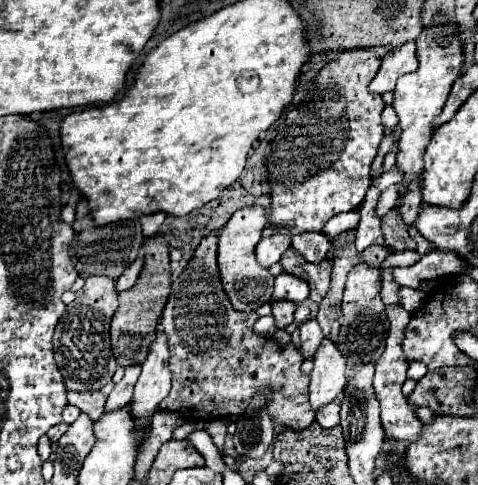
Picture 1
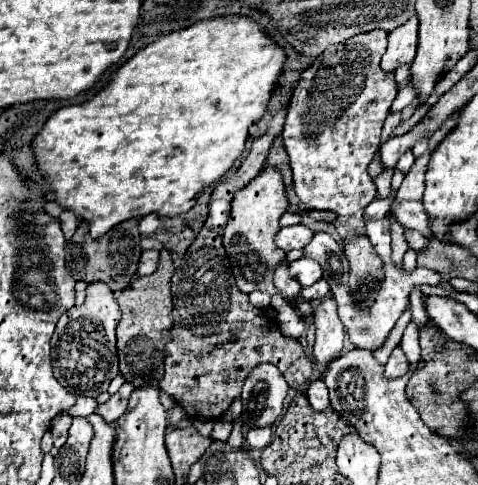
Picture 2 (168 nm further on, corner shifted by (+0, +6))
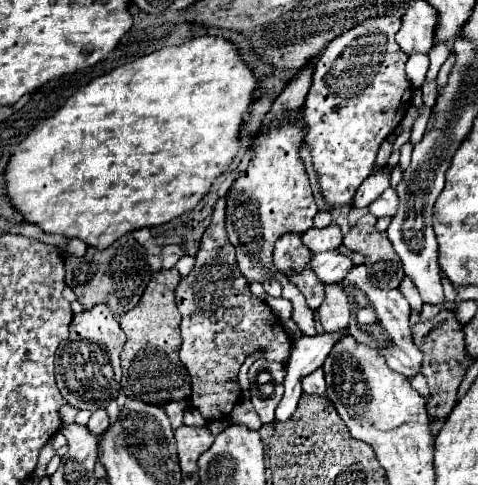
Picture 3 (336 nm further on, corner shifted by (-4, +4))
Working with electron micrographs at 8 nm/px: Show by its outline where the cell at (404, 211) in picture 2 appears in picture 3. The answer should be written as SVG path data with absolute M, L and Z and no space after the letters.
M390 187L386 189L372 205L370 205L370 213L376 217L392 217L394 211L398 211L398 195L396 191Z

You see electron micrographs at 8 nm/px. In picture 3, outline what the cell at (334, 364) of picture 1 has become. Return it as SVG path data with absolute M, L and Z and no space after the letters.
M338 283L326 285L326 297L318 309L318 315L326 333L338 333L348 327L350 305L348 305L348 297L344 295Z

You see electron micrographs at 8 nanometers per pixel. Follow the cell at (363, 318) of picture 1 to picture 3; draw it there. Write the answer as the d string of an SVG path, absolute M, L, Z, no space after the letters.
M364 215L346 235L344 235L344 247L364 255L366 269L370 281L378 289L396 289L400 285L402 263L396 255L396 251L390 247L390 241L386 239L386 233L378 233L374 229L376 217Z

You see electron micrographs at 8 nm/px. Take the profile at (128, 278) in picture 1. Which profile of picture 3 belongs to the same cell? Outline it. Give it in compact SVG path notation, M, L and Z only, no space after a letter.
M166 245L162 249L162 253L160 253L160 257L162 257L162 269L172 269L182 255L184 255L182 247L178 247L178 245Z

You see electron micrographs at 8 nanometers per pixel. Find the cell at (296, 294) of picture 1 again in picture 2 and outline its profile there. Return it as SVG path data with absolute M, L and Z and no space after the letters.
M302 257L294 263L290 263L290 273L294 273L294 277L300 281L302 287L310 287L322 279L320 263L316 259L308 259L308 257Z

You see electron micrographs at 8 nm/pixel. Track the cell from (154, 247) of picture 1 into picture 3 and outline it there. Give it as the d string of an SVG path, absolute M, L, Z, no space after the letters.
M162 269L152 275L138 307L120 315L118 321L126 333L126 345L122 349L122 389L130 399L144 403L180 401L190 397L190 375L178 359L180 351L180 313L174 301L174 289L180 281L176 269Z

